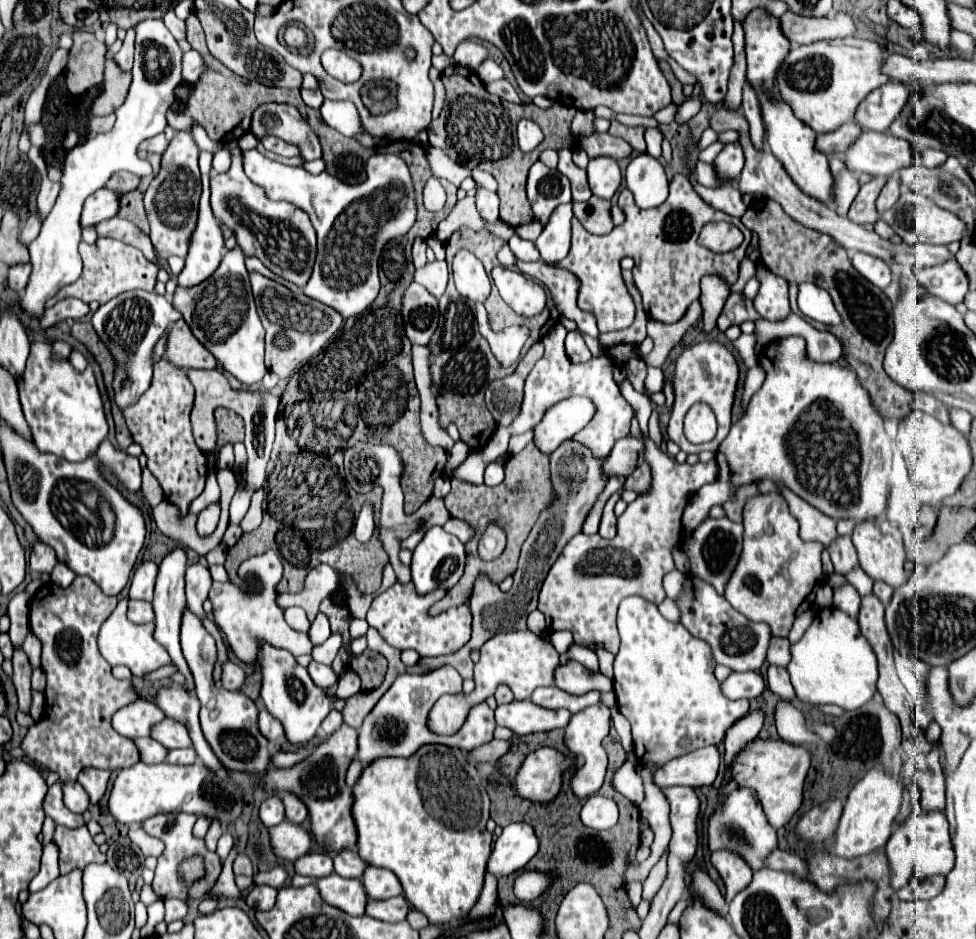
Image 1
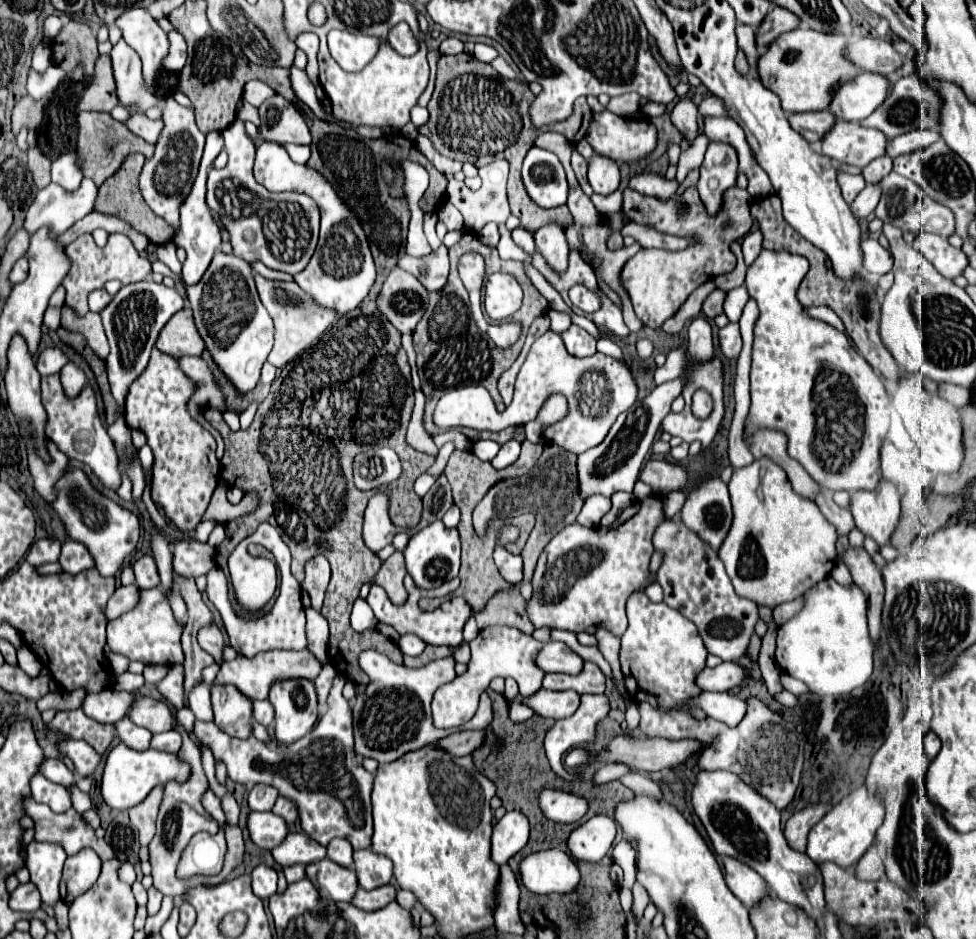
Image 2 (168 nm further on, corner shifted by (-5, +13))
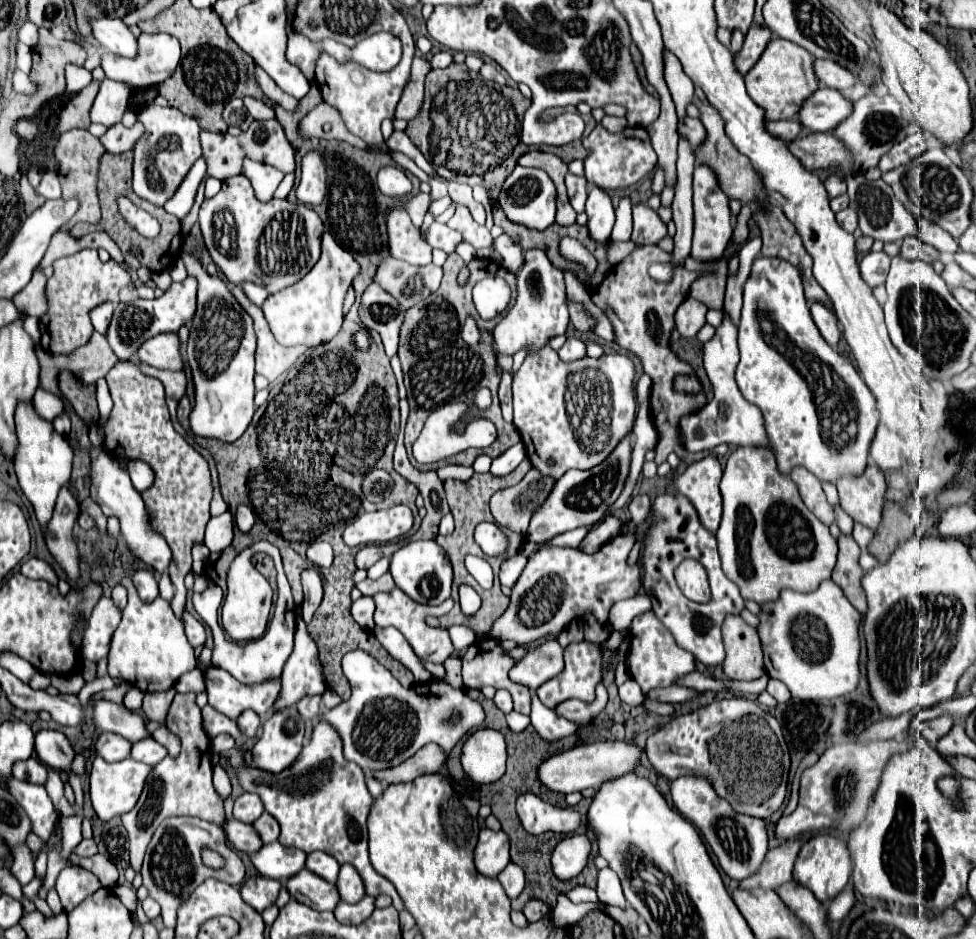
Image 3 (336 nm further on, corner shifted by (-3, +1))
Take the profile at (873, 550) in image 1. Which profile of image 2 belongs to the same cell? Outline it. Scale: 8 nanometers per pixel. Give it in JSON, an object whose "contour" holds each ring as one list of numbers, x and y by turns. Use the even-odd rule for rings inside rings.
{"contour":[[880,479,874,491,854,491,850,495,850,511,864,535,870,535,878,545,888,545,900,519,898,489,894,483]]}

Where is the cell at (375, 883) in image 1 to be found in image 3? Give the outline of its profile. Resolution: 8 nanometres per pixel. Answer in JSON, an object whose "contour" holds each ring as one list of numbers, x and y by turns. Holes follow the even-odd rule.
{"contour":[[342,865,340,867,340,877,336,881,336,887,340,891,342,901,346,903,356,903,364,895,364,881,360,881,360,873,356,873,356,867,352,865]]}

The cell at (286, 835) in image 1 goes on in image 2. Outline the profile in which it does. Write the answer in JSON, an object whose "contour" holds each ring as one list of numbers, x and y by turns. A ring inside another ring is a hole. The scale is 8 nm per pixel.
{"contour":[[272,811,268,813,250,813,248,815,248,831,250,839,262,847,262,849,272,849,274,845,282,843,282,837,288,833,288,825,282,823,278,815]]}

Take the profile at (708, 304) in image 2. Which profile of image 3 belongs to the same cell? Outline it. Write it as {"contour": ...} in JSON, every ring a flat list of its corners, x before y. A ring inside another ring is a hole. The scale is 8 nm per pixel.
{"contour":[[688,297,676,309,676,317,674,317,682,337,696,337,696,333,706,325,706,313,708,313,708,307,704,303,700,303,694,297]]}

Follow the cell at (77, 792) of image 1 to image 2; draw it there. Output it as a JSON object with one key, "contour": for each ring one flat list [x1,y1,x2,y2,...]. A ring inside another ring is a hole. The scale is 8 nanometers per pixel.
{"contour":[[44,759,38,767,38,773,42,773,52,783,60,783,64,787,74,783,74,775,66,769,66,765,60,759]]}

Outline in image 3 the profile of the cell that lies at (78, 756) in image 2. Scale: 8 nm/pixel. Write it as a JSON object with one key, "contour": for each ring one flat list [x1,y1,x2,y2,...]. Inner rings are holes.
{"contour":[[40,731,36,735,36,755,42,763,56,771,64,771,68,775,68,781,76,793,76,809,82,809,82,783,80,777,72,771,74,761,74,749,64,733,60,731]]}

